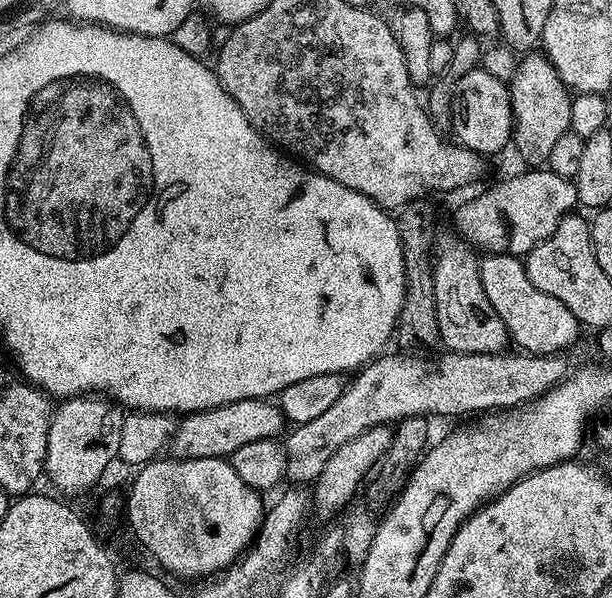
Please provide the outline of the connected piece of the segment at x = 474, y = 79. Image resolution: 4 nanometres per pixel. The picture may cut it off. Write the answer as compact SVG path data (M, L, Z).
M484 68L473 70L460 76L460 82L456 86L455 94L452 96L451 120L453 122L452 134L457 141L470 150L480 155L491 156L498 154L505 146L509 147L514 133L514 113L510 103L510 87L505 81L489 74Z

